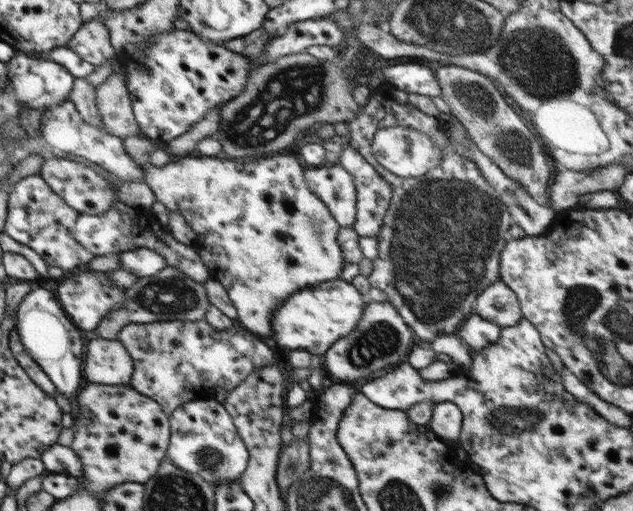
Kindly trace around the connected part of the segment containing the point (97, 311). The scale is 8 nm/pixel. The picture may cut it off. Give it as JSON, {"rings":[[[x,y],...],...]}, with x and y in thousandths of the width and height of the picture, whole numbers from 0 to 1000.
{"rings":[[[128,530],[125,536],[112,538],[103,546],[93,562],[90,562],[90,577],[103,611],[112,620],[115,632],[122,640],[128,640],[137,652],[156,640],[156,630],[163,620],[167,620],[175,609],[193,605],[196,593],[197,566],[188,566],[171,542],[171,532],[156,530]]]}

